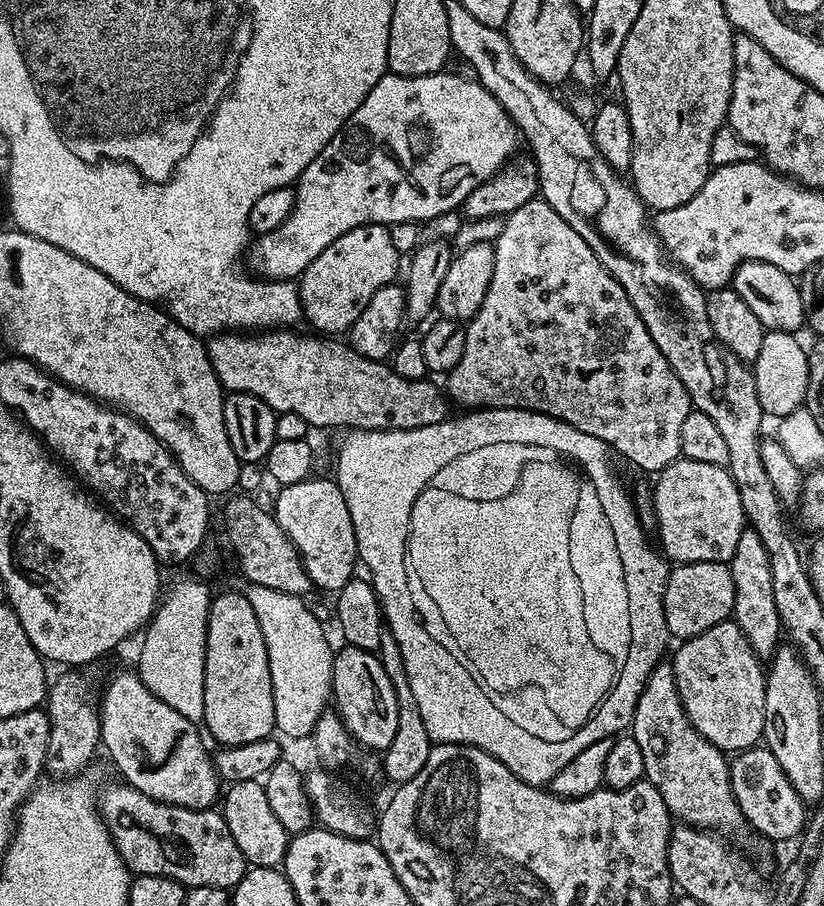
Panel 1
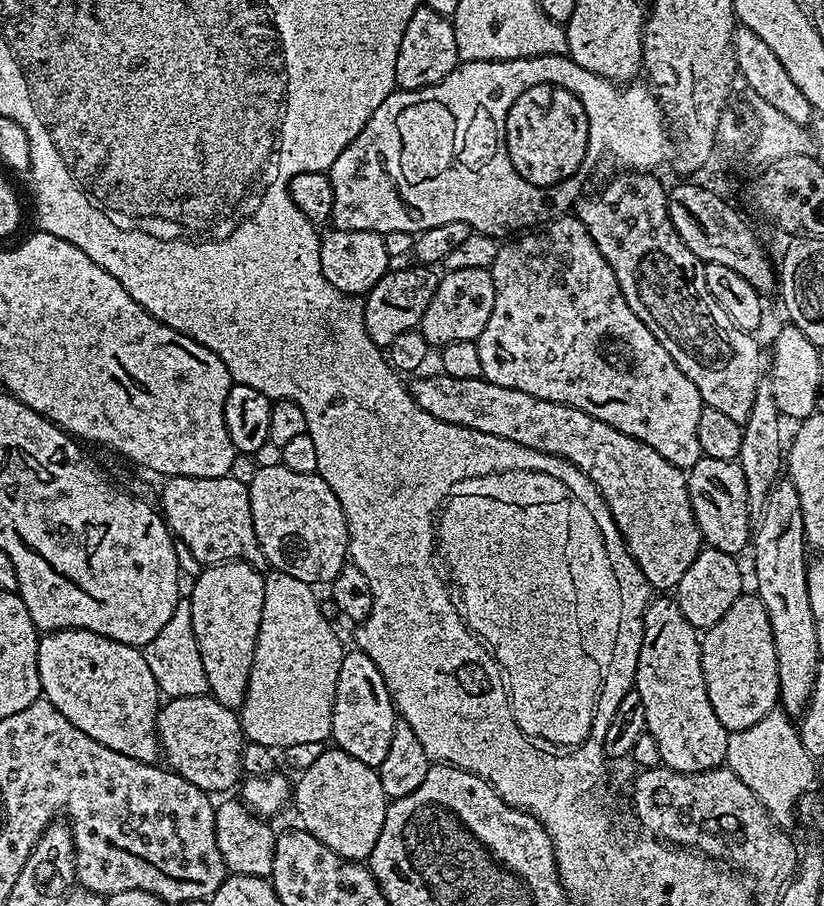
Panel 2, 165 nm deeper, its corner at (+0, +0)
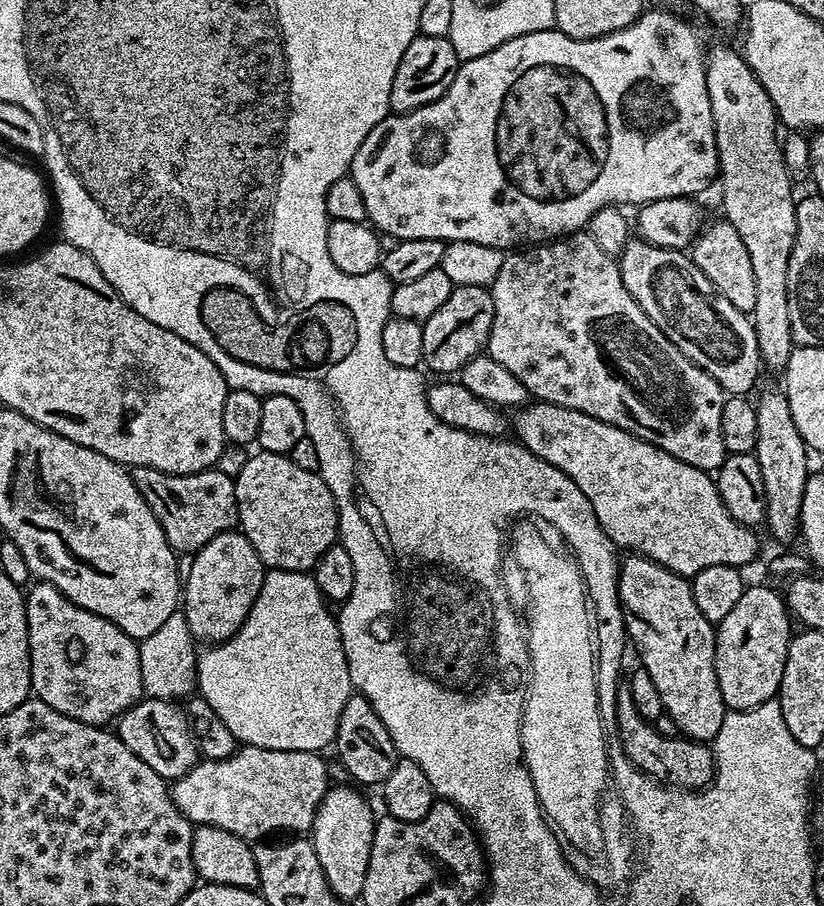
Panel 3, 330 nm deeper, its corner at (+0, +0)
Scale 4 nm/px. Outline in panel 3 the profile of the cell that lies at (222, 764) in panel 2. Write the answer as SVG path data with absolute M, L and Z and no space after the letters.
M141 699L128 708L114 724L114 731L126 750L142 758L154 774L164 780L175 782L178 777L185 776L198 763L196 738L192 735L188 713L179 703L171 700Z

